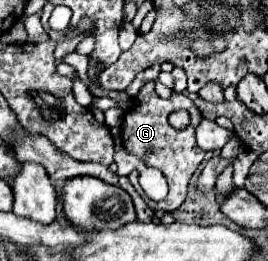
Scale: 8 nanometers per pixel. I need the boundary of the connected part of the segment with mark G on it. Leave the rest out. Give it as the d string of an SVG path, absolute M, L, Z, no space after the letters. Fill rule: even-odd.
M146 83L146 87L140 89L140 93L134 97L132 105L126 109L124 113L124 123L122 123L122 145L128 153L140 157L146 165L150 167L158 167L170 187L170 193L166 197L166 201L151 201L145 195L143 189L138 185L138 171L132 171L128 175L130 183L136 187L136 191L146 201L146 205L154 211L162 209L162 211L174 211L182 205L186 191L188 191L188 181L192 177L192 173L196 171L196 167L202 163L204 159L204 151L198 149L196 141L194 141L194 129L196 125L202 121L202 113L198 111L198 107L184 95L184 93L172 93L170 99L162 99L156 95L154 91L154 83ZM178 109L186 109L190 115L190 125L186 129L176 129L170 125L168 117L170 113L178 111Z

